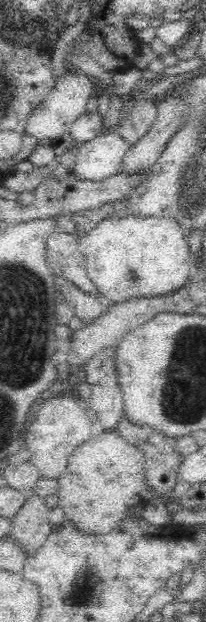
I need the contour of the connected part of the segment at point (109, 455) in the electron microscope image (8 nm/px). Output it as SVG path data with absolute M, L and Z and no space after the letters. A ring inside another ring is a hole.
M96 428L93 438L80 444L68 458L64 472L58 476L58 505L68 519L84 534L108 534L127 517L130 507L147 502L156 496L145 483L145 457L142 450L128 445L116 430Z

